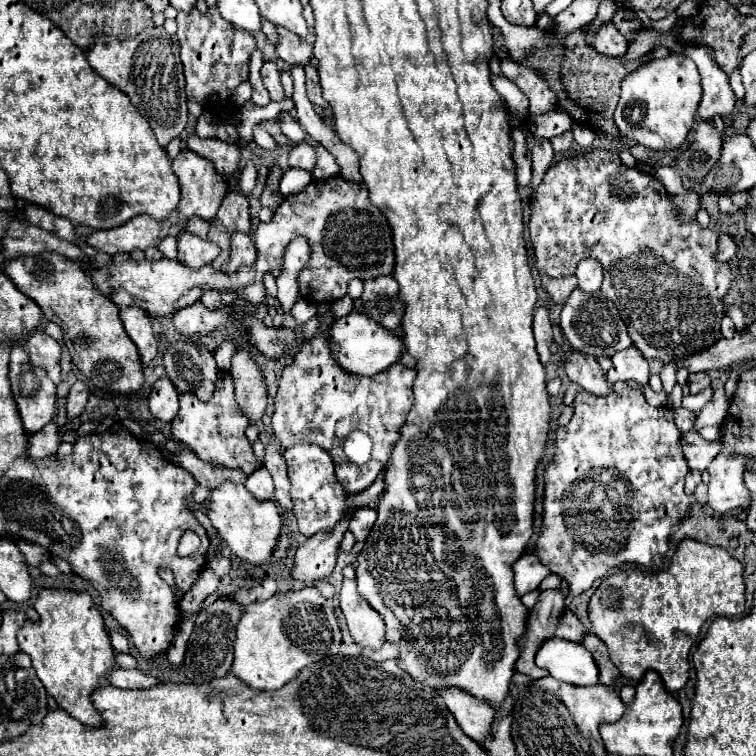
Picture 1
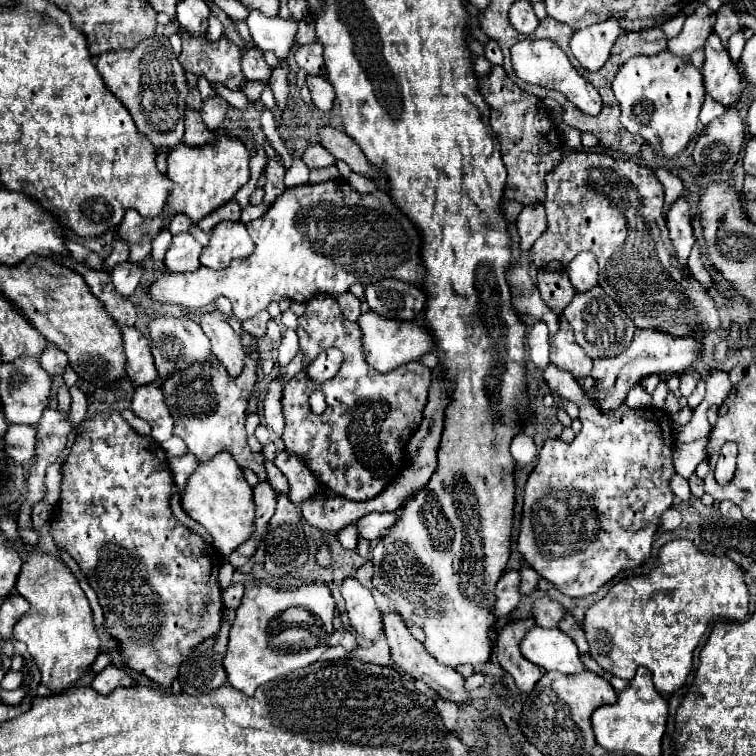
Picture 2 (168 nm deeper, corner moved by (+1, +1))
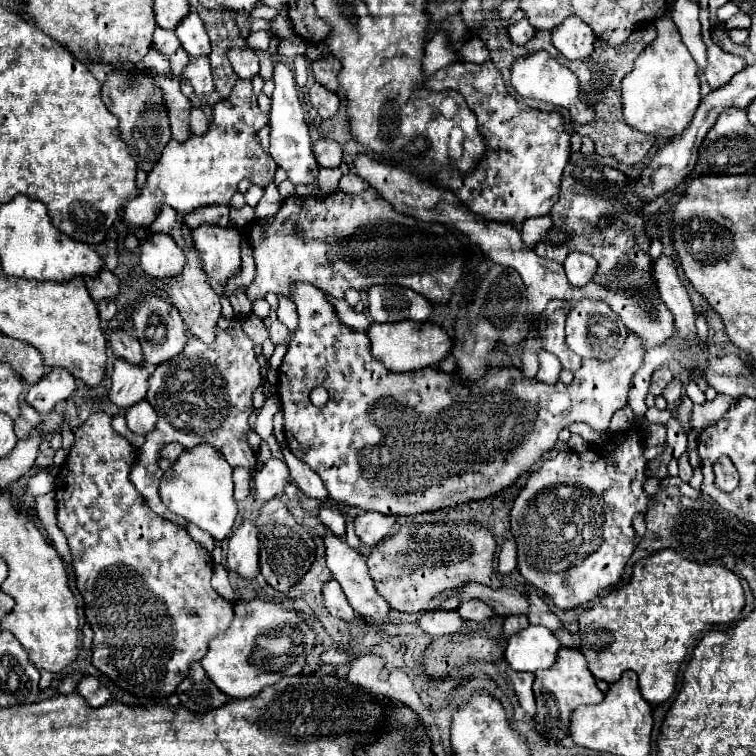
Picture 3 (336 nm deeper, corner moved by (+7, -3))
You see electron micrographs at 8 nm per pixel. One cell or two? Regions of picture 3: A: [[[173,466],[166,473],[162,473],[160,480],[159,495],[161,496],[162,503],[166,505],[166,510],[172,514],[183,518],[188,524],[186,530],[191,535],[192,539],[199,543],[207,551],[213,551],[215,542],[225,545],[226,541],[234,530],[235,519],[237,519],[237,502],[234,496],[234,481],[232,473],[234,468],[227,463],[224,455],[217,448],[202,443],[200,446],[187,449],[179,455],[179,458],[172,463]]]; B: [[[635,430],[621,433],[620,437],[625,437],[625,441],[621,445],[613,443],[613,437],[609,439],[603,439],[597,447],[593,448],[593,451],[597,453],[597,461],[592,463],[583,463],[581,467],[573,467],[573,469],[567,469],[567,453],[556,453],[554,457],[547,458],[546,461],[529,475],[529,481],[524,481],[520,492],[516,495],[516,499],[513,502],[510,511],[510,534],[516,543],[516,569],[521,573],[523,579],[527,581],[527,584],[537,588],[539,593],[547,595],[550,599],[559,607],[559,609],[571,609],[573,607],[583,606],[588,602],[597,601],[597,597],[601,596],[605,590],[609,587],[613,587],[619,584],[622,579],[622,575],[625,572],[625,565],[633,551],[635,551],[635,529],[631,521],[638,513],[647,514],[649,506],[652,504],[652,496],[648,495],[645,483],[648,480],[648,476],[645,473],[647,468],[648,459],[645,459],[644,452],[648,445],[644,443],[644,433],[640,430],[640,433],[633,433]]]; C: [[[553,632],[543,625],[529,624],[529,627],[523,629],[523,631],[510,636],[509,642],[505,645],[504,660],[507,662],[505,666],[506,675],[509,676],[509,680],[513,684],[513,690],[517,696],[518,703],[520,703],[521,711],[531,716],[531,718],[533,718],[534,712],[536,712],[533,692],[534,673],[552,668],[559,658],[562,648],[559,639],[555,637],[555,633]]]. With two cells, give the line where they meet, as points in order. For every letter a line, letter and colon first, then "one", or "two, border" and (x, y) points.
A: two, border (188, 524), (191, 523), (199, 526), (214, 540)
B: one
C: two, border (507, 665), (514, 670), (533, 673)

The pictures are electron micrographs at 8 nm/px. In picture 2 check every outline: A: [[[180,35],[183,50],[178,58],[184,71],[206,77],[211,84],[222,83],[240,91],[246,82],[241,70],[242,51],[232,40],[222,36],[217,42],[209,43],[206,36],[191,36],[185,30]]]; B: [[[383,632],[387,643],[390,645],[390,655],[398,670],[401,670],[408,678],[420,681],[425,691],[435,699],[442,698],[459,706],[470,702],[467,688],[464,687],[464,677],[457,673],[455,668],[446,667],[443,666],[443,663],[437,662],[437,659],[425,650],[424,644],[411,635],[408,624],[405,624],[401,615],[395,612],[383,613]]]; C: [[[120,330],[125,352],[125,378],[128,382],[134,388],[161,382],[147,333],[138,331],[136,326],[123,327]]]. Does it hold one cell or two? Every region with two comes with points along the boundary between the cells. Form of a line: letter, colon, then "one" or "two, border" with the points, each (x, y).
A: one
B: one
C: one

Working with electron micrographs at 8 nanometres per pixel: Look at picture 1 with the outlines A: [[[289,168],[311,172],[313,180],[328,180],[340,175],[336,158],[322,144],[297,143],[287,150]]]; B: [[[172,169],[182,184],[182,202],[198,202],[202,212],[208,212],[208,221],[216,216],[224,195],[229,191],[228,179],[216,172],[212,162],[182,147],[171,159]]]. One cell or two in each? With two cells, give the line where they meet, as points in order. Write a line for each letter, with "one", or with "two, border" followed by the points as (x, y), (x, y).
A: two, border (313, 144), (315, 161), (311, 171)
B: one

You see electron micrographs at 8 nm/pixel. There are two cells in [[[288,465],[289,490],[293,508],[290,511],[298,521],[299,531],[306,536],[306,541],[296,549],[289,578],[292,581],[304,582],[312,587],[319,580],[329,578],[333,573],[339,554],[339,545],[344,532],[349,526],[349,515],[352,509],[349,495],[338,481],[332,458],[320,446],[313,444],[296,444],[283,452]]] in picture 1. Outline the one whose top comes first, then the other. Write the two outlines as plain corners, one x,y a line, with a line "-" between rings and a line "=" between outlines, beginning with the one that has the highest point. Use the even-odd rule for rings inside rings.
296,444
285,449
283,456
288,465
291,483
289,493
293,508
290,512
298,521
297,527
306,539
316,535
316,532
336,527
340,520
351,515
349,495
337,479
335,466
328,452
317,445
=
349,517
343,518
336,527
316,532
316,535
310,536
304,544
298,546
289,578
304,582
306,587
312,587
319,580
329,578
337,565
339,545
348,526

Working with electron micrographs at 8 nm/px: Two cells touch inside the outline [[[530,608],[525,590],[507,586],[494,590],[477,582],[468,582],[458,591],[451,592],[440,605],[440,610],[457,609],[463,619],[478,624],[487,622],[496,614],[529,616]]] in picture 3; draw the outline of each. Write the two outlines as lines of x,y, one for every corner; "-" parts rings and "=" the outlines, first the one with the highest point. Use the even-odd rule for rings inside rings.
468,582
458,591
451,592
443,603
440,610
459,608
461,602
466,600
479,599
488,605
493,606
494,614
506,617
509,615
529,616
531,608
528,595
525,590
501,586
499,589
491,589
487,585
477,582
=
471,599
461,602
457,611
459,612
459,615
461,615
463,619
468,620
469,623
475,622
478,624
487,622
487,620
492,619
495,615
493,606
488,605
488,603
479,599

